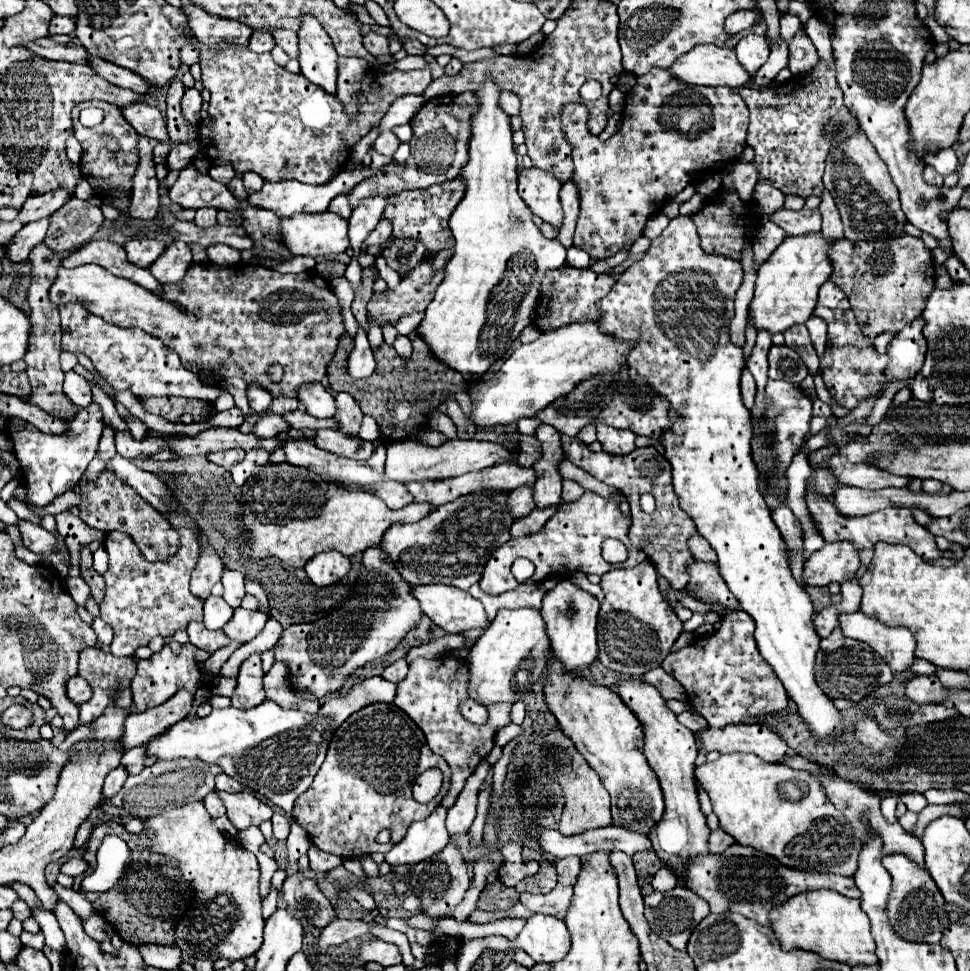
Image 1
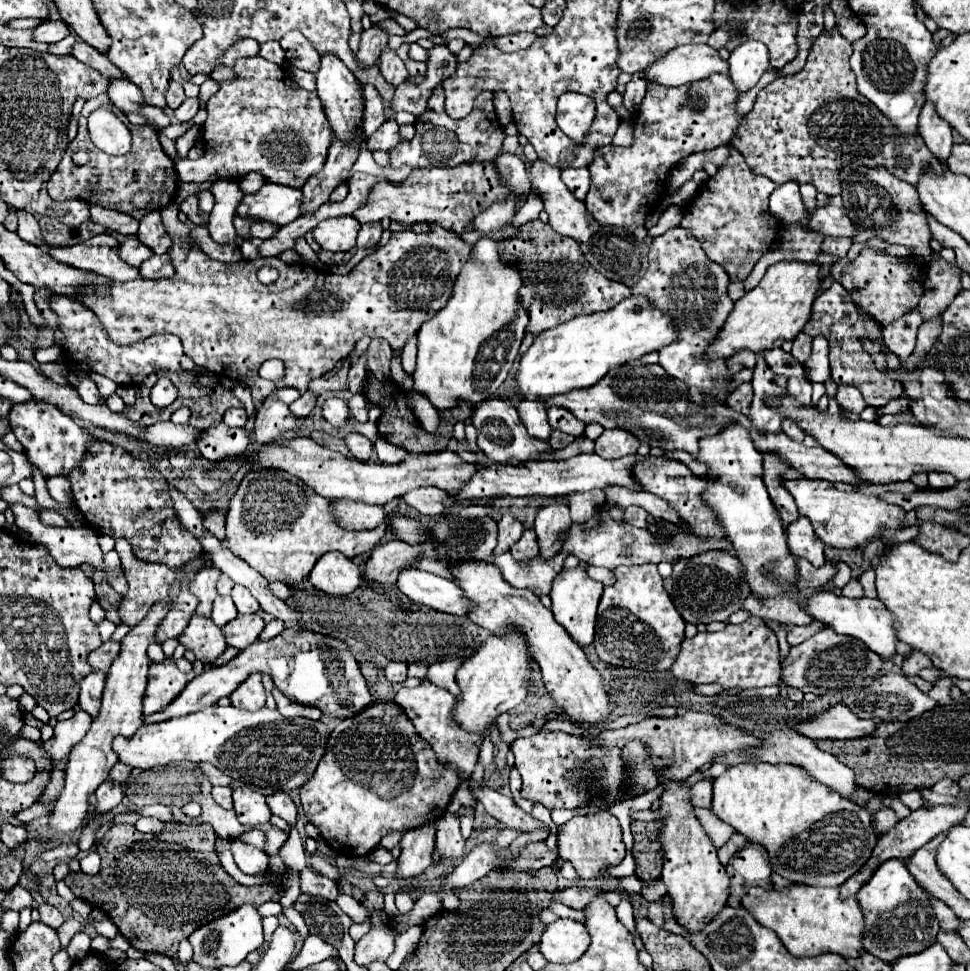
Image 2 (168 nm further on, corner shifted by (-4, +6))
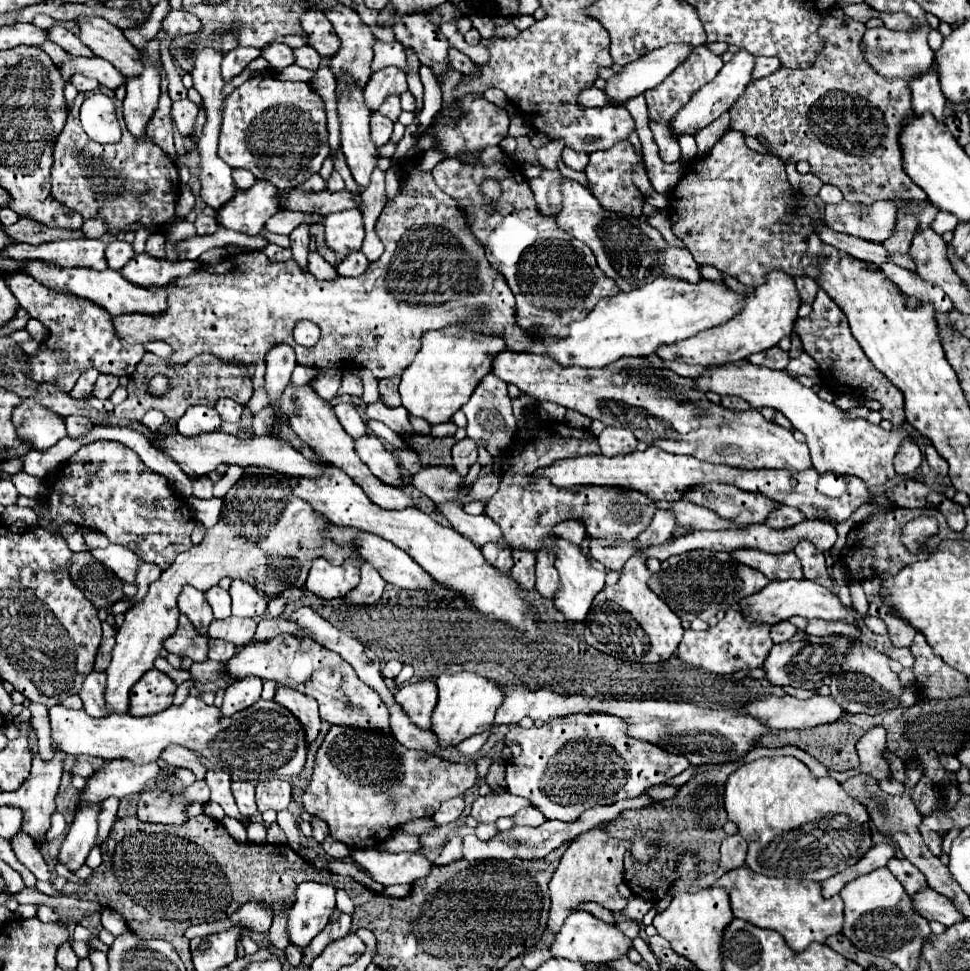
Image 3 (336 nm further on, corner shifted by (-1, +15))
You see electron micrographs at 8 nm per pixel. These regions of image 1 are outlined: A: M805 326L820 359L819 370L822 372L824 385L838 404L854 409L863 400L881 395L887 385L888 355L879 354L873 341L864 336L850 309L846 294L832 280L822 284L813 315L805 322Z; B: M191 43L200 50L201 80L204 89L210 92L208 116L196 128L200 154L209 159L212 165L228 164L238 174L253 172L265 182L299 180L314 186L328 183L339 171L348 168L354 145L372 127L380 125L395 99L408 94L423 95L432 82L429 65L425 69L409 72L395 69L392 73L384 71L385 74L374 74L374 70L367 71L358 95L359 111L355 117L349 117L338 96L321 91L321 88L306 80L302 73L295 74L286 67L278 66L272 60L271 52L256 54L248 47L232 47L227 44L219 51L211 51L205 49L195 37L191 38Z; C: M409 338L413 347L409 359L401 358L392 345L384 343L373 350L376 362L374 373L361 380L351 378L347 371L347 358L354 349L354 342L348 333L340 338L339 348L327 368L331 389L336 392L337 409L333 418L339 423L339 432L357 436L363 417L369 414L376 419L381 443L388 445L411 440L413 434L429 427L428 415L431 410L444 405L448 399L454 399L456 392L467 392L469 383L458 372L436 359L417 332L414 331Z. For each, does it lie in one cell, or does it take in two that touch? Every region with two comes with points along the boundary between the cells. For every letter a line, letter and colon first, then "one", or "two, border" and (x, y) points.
A: two, border (812, 315), (818, 317), (826, 325), (826, 345), (820, 357)
B: one
C: two, border (336, 393), (338, 391), (346, 391), (357, 402), (364, 414)

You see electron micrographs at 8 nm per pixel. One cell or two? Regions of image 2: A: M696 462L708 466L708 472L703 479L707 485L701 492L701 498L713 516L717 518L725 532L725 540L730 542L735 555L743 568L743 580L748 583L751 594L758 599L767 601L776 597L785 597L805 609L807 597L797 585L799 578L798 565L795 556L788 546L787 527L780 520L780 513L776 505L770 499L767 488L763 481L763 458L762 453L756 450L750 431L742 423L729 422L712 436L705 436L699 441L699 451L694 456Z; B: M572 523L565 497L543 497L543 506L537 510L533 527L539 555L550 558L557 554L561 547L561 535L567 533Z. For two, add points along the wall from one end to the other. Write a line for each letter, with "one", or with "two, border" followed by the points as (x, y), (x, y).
A: one
B: one

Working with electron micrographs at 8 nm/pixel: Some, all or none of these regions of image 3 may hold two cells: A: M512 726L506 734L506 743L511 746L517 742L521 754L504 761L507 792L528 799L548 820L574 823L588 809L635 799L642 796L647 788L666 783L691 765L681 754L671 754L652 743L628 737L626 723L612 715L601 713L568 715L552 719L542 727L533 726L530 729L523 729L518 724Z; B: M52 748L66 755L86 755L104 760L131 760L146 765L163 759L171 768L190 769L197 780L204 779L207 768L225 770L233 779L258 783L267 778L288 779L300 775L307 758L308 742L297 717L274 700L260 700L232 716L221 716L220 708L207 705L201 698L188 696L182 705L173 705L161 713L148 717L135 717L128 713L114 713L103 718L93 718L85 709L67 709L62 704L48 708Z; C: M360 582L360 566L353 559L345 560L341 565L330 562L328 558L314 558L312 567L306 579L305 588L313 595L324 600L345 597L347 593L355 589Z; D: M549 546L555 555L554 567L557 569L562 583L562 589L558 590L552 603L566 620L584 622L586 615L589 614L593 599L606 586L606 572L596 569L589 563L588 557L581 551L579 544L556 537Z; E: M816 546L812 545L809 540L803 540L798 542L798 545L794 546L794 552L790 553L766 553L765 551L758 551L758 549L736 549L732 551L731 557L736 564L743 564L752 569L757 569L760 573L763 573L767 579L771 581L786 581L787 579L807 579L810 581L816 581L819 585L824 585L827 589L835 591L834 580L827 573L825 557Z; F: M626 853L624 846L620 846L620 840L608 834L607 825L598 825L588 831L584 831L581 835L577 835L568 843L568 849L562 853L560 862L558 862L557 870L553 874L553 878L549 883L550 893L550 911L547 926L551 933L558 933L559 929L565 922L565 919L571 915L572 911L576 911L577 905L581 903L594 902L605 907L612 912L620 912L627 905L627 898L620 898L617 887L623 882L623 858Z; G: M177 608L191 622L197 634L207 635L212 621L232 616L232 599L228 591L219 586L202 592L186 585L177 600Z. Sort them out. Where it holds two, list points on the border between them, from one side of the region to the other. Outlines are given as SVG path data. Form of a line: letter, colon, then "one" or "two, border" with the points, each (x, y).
A: one
B: two, border (160, 757), (159, 755), (171, 743), (179, 744), (192, 750), (209, 766)
C: one
D: one
E: two, border (794, 551), (801, 565), (804, 577)
F: one
G: two, border (204, 592), (204, 599), (209, 605), (214, 619)

